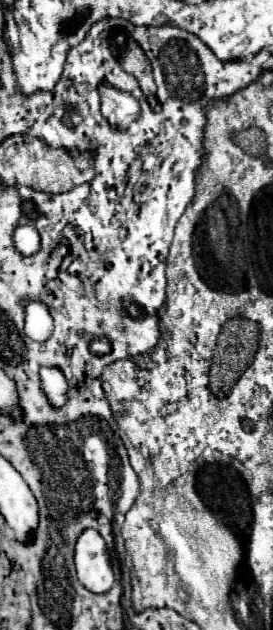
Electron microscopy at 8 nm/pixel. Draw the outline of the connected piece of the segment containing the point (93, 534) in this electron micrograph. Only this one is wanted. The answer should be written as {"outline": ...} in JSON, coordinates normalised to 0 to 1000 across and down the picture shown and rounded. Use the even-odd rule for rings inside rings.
{"outline":[[[311,840],[275,862],[275,903],[311,935],[341,941],[392,941],[414,929],[414,903],[392,865],[363,843]]]}

